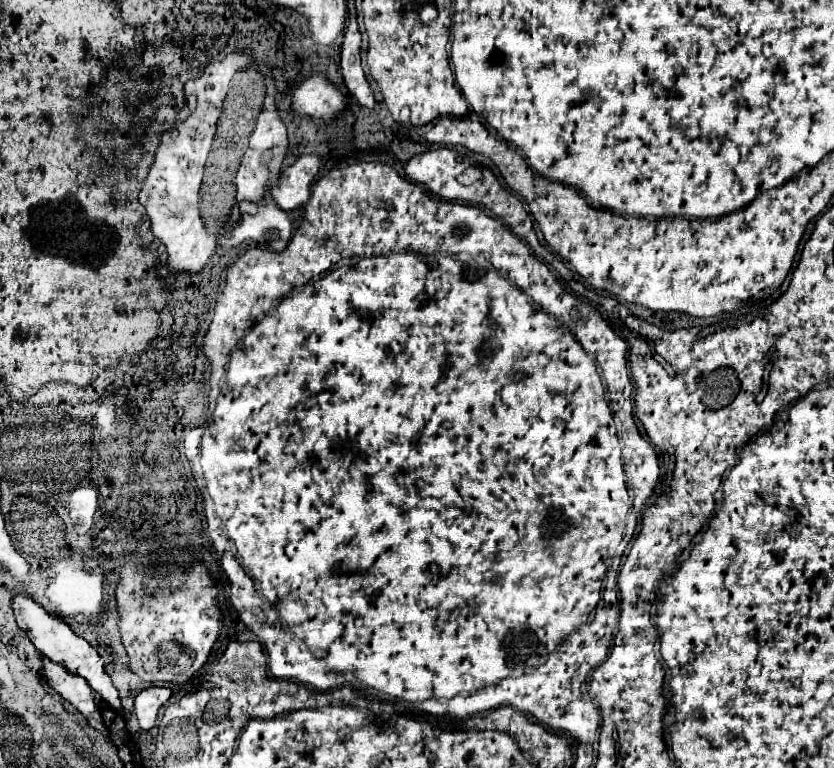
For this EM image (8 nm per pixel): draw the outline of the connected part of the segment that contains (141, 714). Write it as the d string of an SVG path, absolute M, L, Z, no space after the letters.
M147 687L135 697L135 715L139 719L141 729L151 729L155 725L159 707L171 697L169 687Z

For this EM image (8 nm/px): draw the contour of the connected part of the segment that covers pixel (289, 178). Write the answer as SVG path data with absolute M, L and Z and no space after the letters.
M315 155L299 157L291 167L287 167L279 181L271 187L271 195L279 207L297 209L307 203L311 193L311 183L321 167L321 159Z

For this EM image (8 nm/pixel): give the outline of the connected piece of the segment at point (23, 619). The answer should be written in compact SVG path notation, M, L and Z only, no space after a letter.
M17 595L13 597L13 611L15 611L15 619L17 619L17 625L29 633L33 645L47 657L47 659L53 659L53 663L65 663L65 667L69 667L69 671L73 671L73 675L79 675L83 677L89 687L105 701L109 703L109 707L113 707L113 711L117 711L121 717L125 717L125 711L123 711L123 705L121 705L121 699L119 699L119 693L117 689L113 687L109 675L105 673L103 669L103 659L101 655L97 653L97 649L93 645L89 645L83 637L75 635L67 623L63 623L57 615L51 615L47 613L41 605L37 605L31 597L27 595Z

